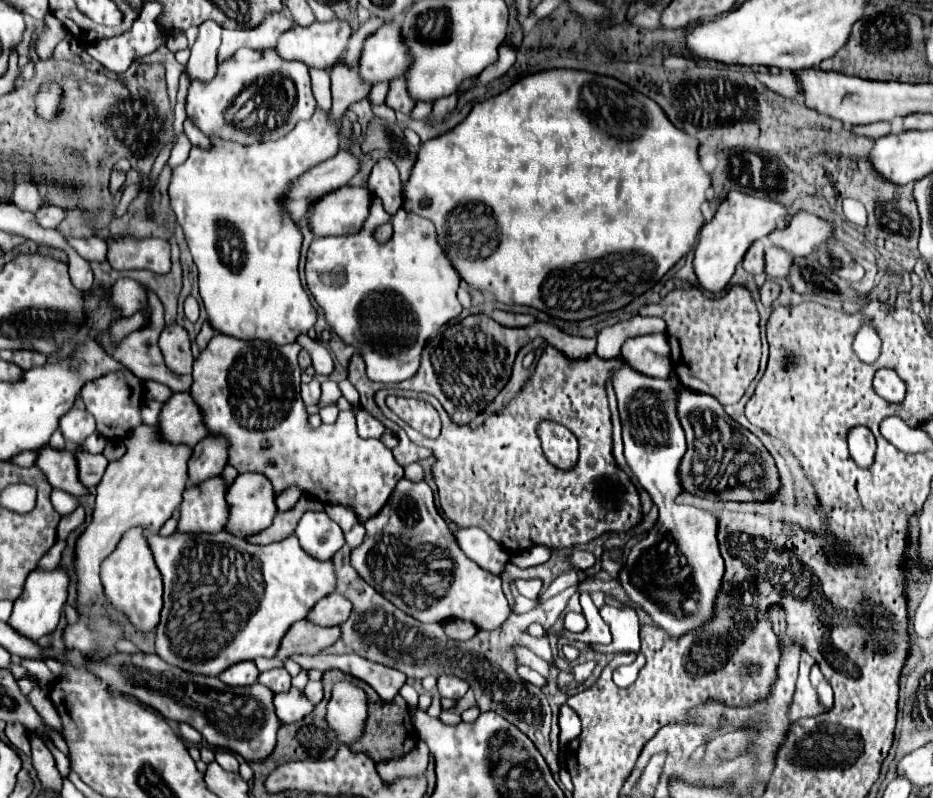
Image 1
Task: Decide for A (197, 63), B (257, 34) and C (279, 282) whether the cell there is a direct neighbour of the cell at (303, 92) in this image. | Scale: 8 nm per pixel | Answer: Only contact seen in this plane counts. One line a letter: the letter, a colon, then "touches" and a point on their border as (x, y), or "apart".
A: touches (204, 80)
B: touches (249, 48)
C: touches (263, 140)

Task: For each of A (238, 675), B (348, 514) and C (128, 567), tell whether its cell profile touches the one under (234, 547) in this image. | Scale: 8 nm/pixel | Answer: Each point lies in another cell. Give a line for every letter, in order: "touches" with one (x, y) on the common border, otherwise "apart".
A: touches (235, 663)
B: apart
C: touches (161, 579)

